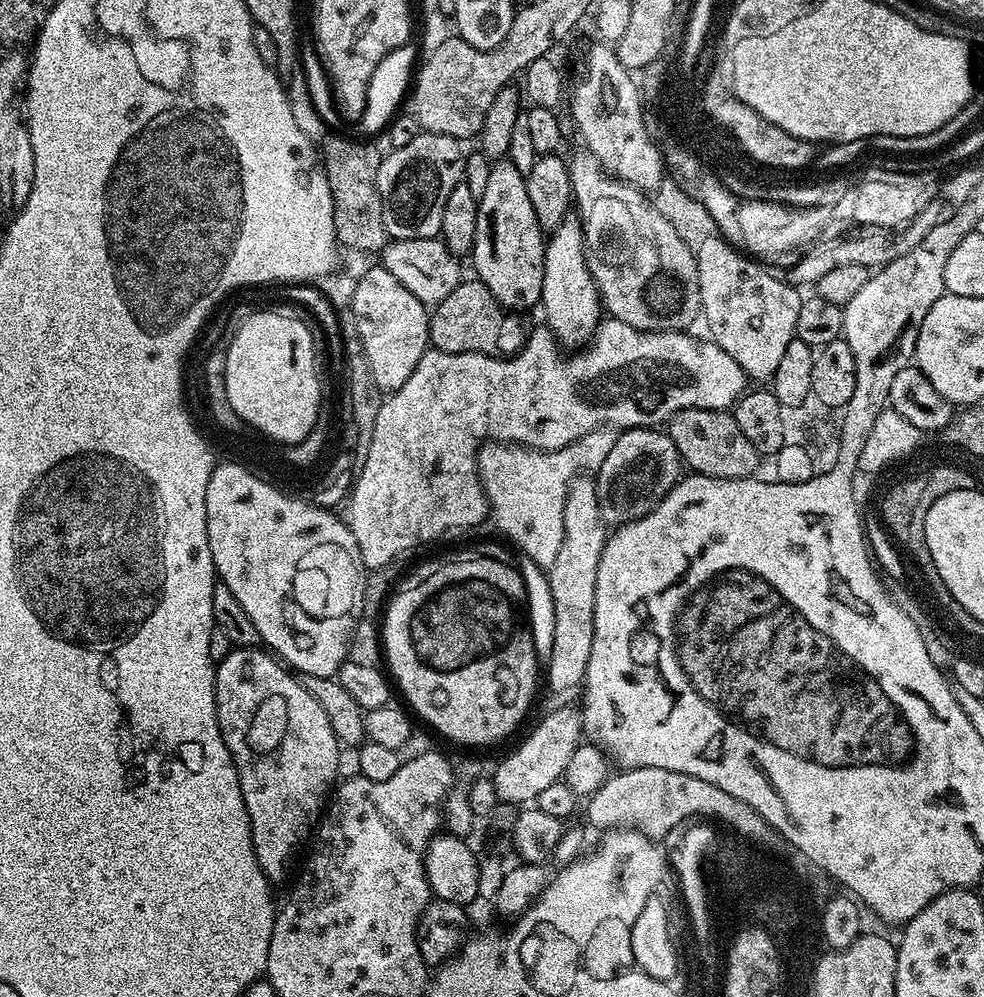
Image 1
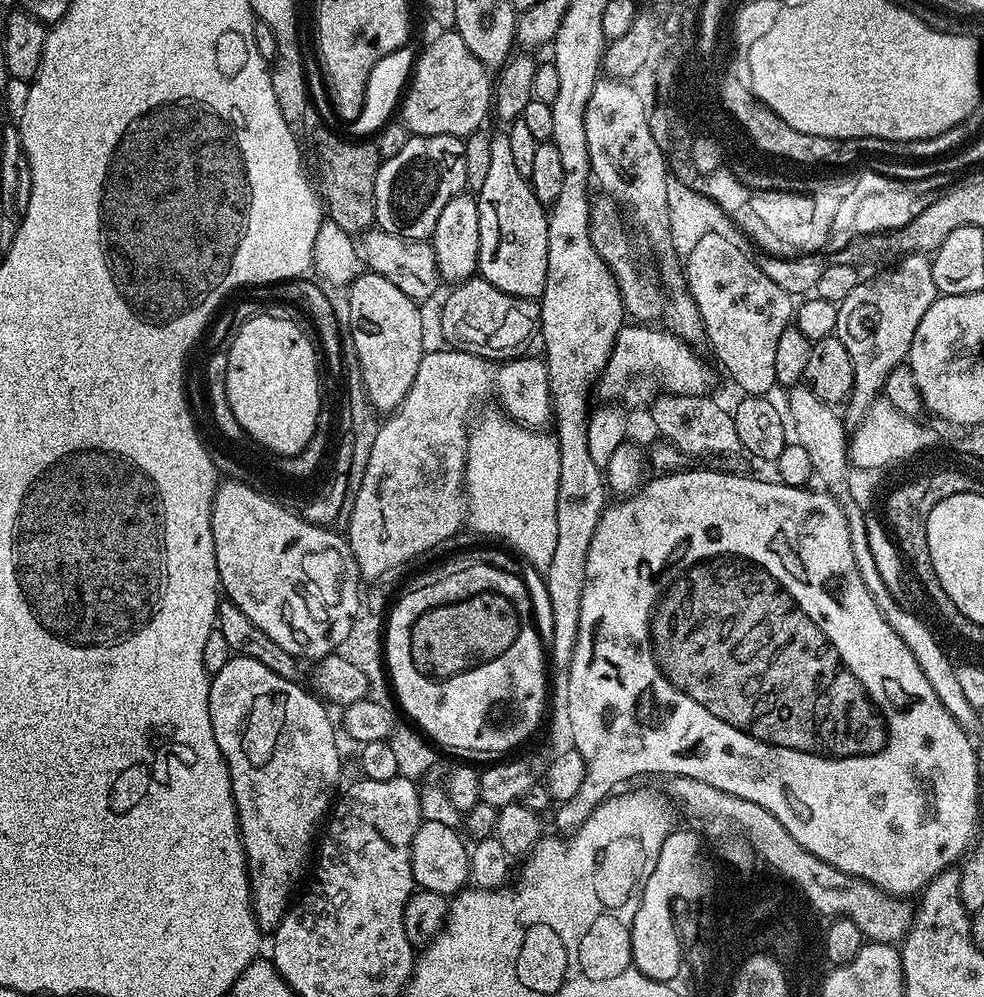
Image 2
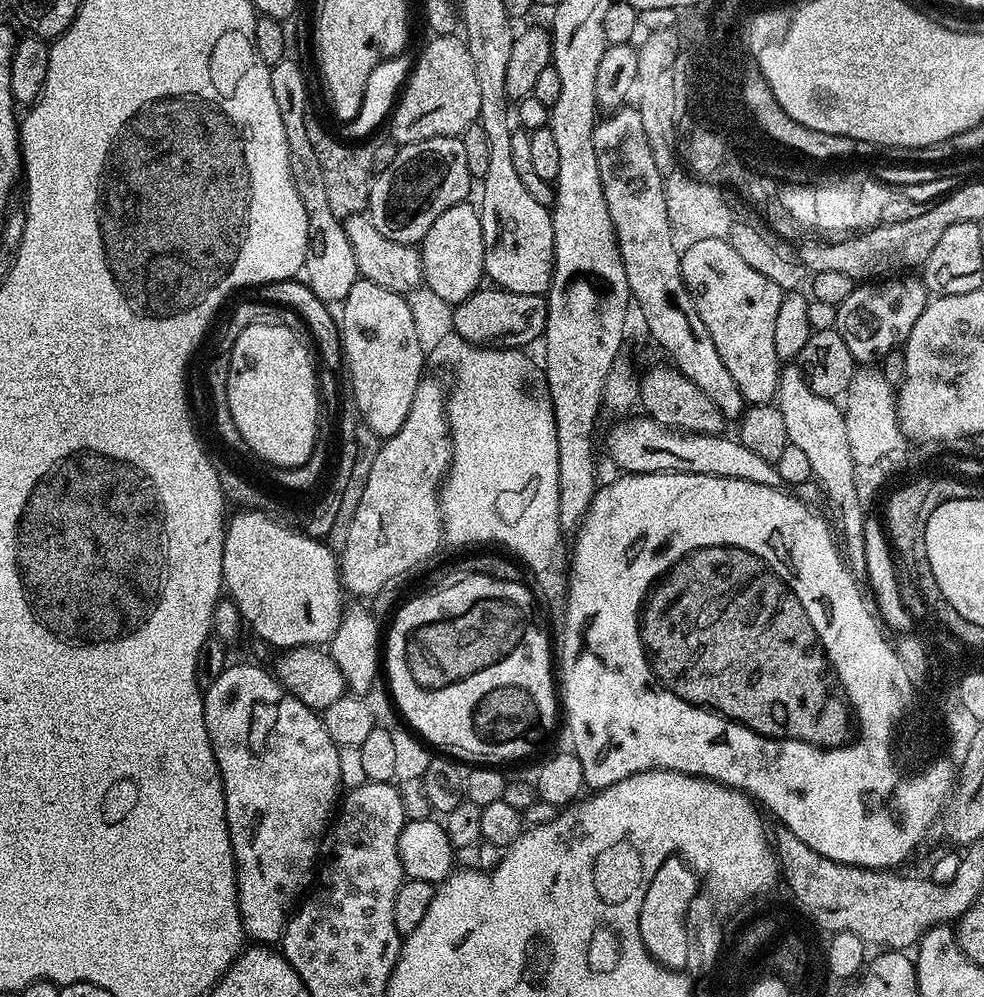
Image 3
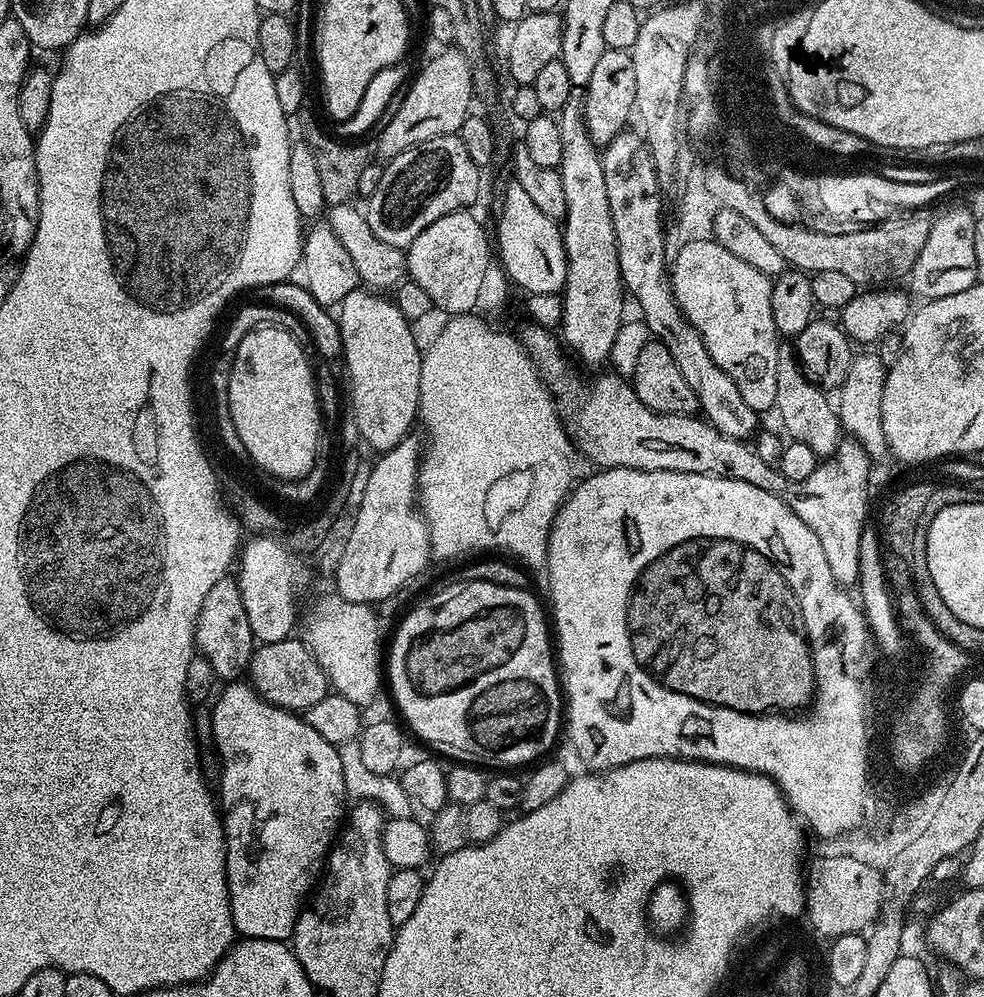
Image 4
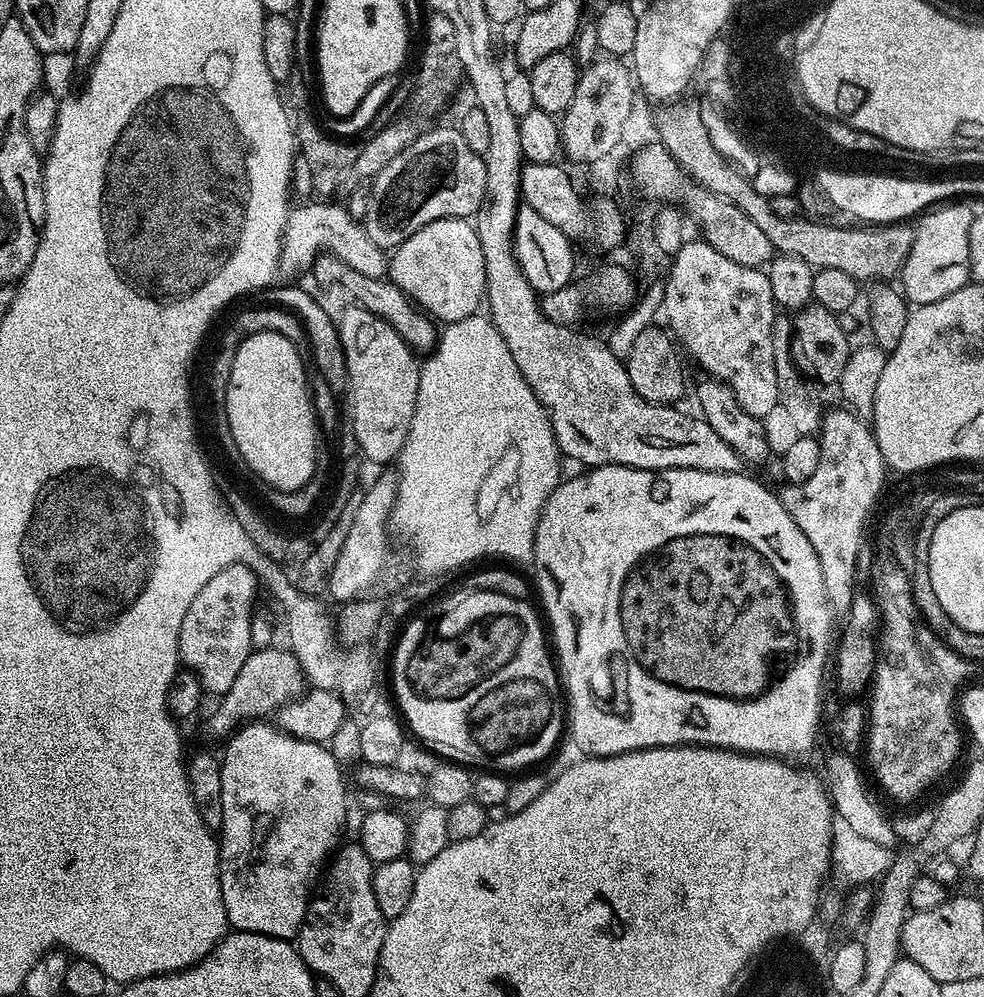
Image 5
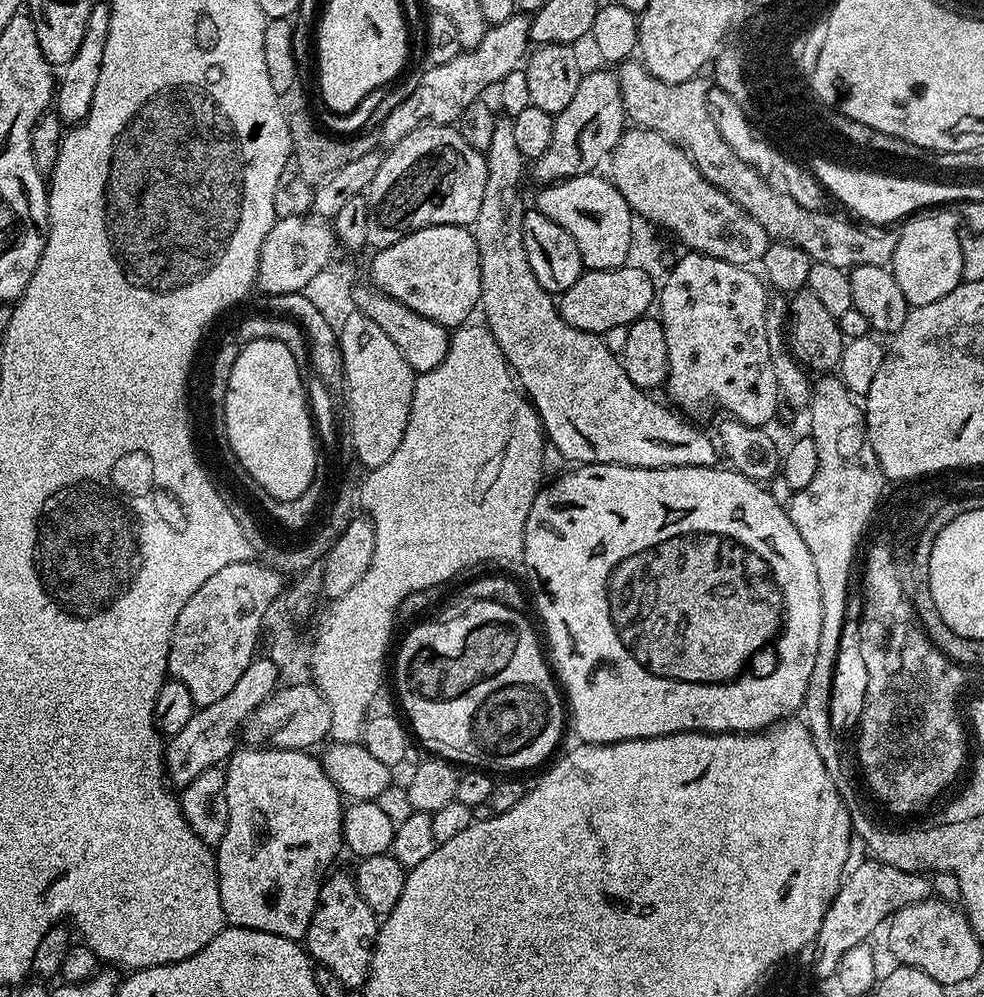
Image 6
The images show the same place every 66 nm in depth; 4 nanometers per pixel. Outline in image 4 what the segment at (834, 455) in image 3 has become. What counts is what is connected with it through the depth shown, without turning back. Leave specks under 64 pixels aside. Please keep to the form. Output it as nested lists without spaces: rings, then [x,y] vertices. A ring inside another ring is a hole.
[[[788,344],[779,348],[777,369],[775,370],[775,413],[779,414],[789,439],[800,441],[814,450],[818,458],[831,456],[841,441],[842,427],[833,403],[826,398],[827,393],[807,379],[799,361]]]

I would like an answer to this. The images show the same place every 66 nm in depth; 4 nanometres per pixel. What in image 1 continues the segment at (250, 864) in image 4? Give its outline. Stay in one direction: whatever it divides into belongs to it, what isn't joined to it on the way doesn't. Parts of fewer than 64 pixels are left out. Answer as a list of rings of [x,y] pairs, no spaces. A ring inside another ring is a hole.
[[[233,647],[228,657],[215,665],[215,670],[216,717],[222,738],[238,770],[238,782],[242,786],[242,798],[250,818],[254,854],[268,881],[277,882],[291,870],[292,859],[300,843],[309,839],[333,791],[332,779],[340,768],[342,744],[331,729],[330,719],[322,706],[295,681],[293,673],[263,647]]]

